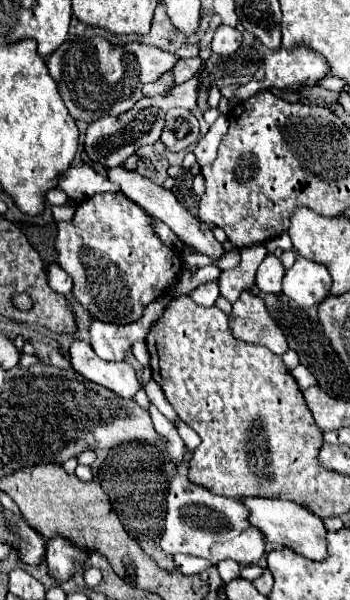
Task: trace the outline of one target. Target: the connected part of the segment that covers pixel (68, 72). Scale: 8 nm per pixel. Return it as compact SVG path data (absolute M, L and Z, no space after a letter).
M74 39L74 41L66 41L62 43L48 61L48 69L50 75L54 77L60 97L66 103L70 115L74 119L82 119L86 123L92 123L96 119L102 119L106 115L122 115L126 111L130 111L136 103L138 103L138 83L146 85L150 81L160 79L160 75L164 75L166 71L170 71L176 65L178 57L172 53L166 53L162 49L156 49L152 45L138 45L138 43L126 43L122 45L110 45L106 39Z

